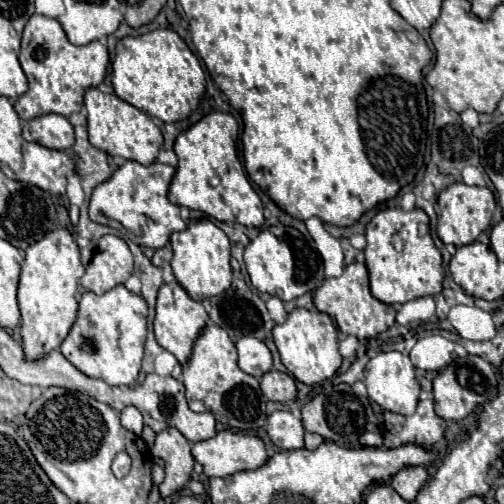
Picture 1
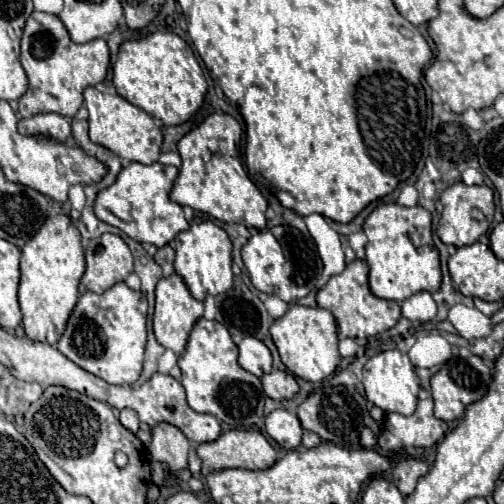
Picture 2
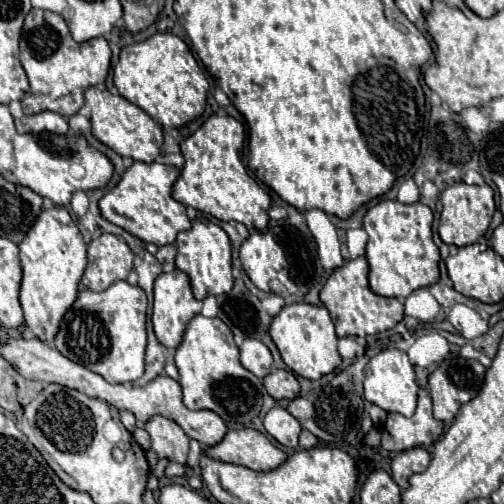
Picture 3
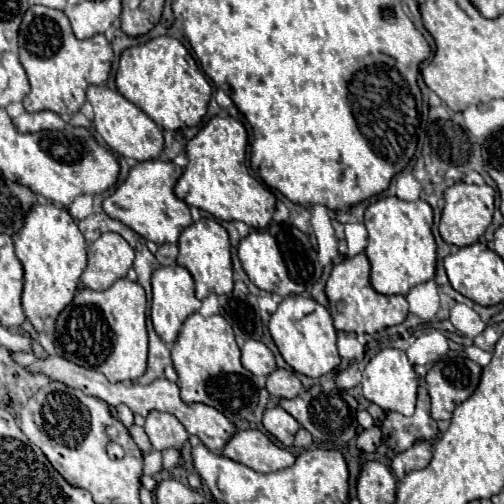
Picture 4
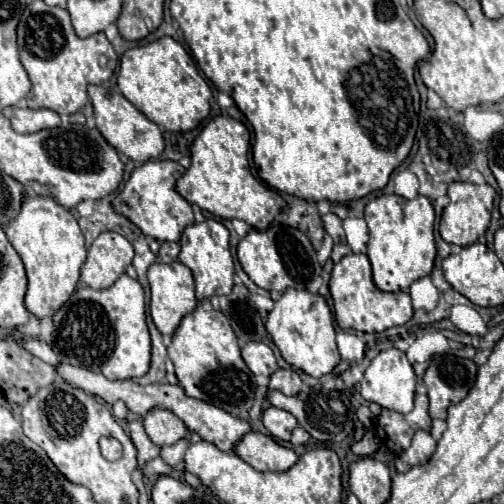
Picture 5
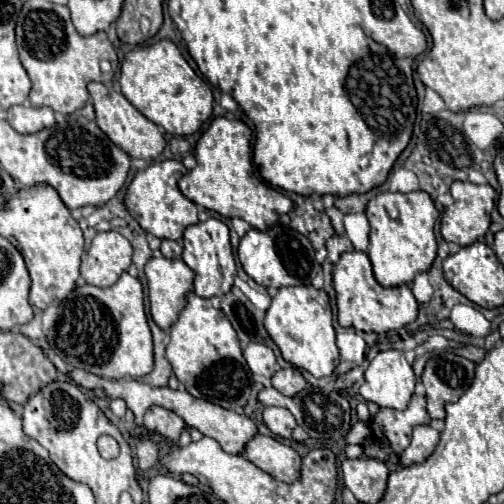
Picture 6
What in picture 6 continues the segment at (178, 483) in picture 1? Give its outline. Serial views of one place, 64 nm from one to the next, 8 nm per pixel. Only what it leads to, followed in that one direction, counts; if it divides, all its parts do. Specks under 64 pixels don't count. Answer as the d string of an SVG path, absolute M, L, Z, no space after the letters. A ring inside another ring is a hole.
M150 406L144 414L144 426L156 430L158 434L162 434L170 440L176 440L176 438L180 438L184 420L178 414L174 414L172 410L166 410L162 406Z

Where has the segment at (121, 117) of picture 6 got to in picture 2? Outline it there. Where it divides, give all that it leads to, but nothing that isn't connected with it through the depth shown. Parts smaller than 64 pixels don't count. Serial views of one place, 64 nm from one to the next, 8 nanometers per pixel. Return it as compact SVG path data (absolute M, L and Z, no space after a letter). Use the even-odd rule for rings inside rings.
M96 88L84 90L84 104L90 112L90 140L102 144L104 148L112 150L120 158L134 160L140 164L154 164L160 156L162 146L162 130L154 124L154 118L146 114L142 108L130 104L122 96L112 96L108 92L100 92Z

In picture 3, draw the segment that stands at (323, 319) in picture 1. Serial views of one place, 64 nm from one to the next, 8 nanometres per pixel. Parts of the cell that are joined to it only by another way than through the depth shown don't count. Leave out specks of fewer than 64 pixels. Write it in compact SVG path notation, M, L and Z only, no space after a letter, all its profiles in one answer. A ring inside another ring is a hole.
M294 302L294 304L284 306L270 324L270 336L274 344L278 346L280 356L286 362L286 366L304 378L318 380L334 372L342 362L336 350L338 338L334 332L334 322L324 306L314 306L306 302Z

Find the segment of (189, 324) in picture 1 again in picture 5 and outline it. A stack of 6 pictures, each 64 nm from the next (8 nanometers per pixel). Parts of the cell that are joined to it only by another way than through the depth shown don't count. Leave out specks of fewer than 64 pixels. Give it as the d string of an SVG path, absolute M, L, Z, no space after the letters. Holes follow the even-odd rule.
M174 260L172 264L154 262L152 268L148 268L148 282L150 282L150 314L156 324L156 328L164 336L172 336L176 330L176 324L184 318L184 312L190 312L196 308L196 296L194 296L194 280L188 266Z

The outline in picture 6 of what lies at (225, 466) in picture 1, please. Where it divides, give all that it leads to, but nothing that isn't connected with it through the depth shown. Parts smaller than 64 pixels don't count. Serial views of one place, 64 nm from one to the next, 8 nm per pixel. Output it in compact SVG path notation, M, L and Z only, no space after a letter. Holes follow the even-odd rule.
M256 434L246 444L246 458L280 482L294 482L300 478L300 454L292 446L286 446L270 436Z

